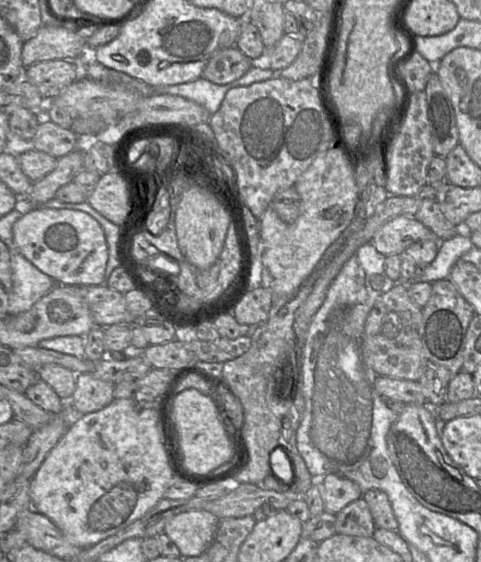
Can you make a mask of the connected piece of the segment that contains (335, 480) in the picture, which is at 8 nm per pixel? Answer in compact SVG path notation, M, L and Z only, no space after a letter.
M335 473L326 474L317 482L320 483L324 511L327 513L337 514L345 506L363 495L355 482Z

